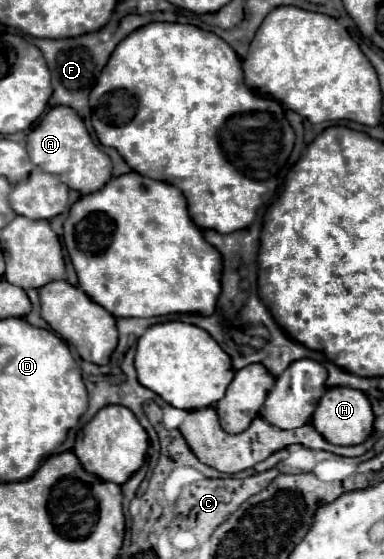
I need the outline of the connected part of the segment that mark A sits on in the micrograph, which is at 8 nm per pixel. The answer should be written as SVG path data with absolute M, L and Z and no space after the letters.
M53 107L45 113L27 135L27 153L39 169L63 177L69 189L81 195L99 191L111 177L111 159L93 143L83 119L71 107Z

